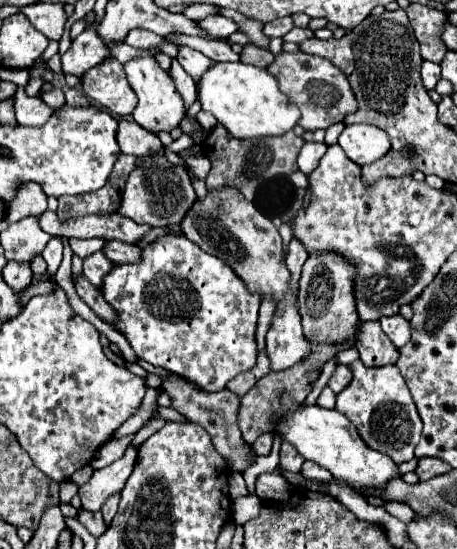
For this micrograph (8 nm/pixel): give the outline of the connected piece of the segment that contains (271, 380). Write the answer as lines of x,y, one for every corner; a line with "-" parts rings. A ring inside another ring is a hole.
362,323
356,327
356,335
352,339
348,339
348,343
312,343
312,359
308,359
308,363
296,363
296,367
290,367
288,371
272,371
268,375
264,375
240,401
240,409
238,409
238,427
242,431
242,437
248,445
252,445
256,441
258,435
262,433
270,433
272,431
272,421
276,419
276,415
280,411
292,409
296,407
296,403
304,401
308,397
308,393
314,389
314,383
318,381
322,367
326,365
326,361
330,361
338,351
350,349
354,347
358,335
360,335
360,327

